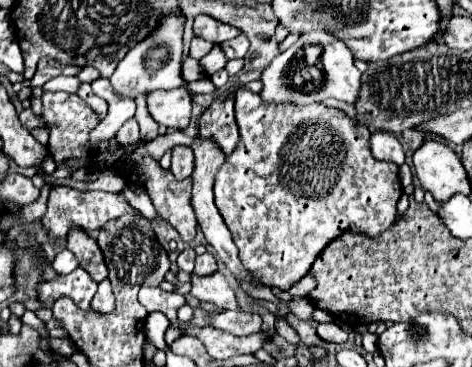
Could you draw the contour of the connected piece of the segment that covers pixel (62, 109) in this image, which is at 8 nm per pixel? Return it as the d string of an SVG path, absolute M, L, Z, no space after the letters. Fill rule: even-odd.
M43 92L41 102L43 102L43 120L51 130L47 148L53 154L55 162L61 162L69 156L75 156L75 158L89 156L89 148L87 148L89 132L99 122L95 112L77 94L67 94L67 92Z

